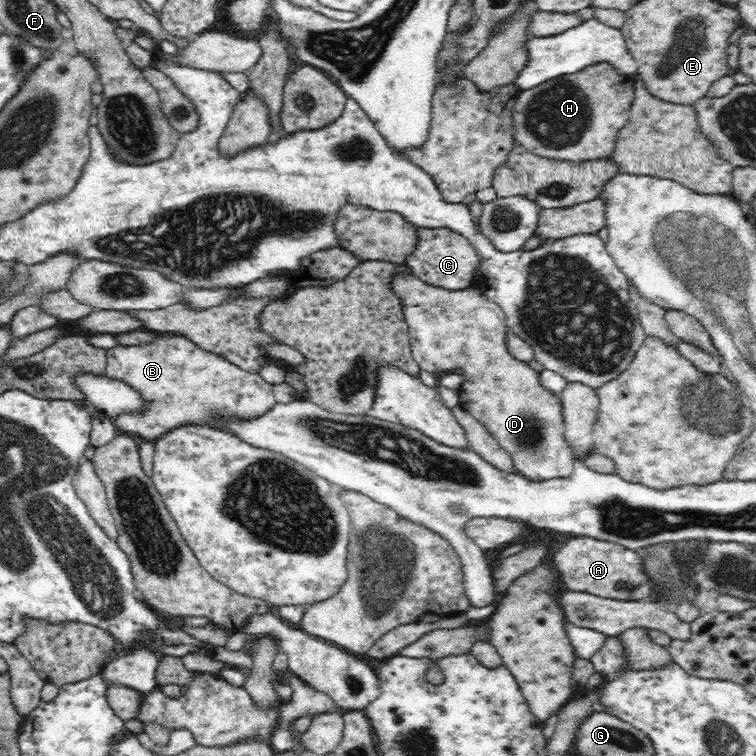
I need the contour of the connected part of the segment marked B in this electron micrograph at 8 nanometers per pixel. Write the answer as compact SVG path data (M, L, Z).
M157 334L157 337L143 343L130 346L116 345L104 351L106 355L105 373L108 377L118 378L130 384L140 390L144 397L151 400L151 410L144 414L144 417L120 417L114 421L119 430L137 434L144 440L154 441L170 429L180 425L206 424L204 418L207 418L212 410L224 409L242 417L253 417L264 414L277 403L273 386L267 384L261 377L242 370L224 355L204 350L204 347L182 336Z

